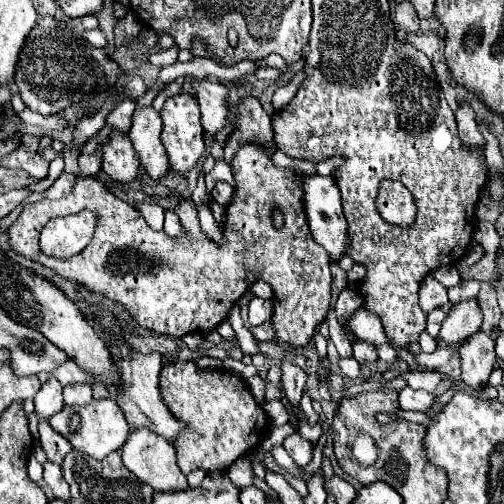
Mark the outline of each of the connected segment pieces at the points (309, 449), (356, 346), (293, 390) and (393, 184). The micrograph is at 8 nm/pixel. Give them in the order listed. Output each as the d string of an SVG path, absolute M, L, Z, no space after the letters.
M299 433L289 435L289 437L285 439L283 447L285 447L285 451L291 455L291 459L293 459L299 467L309 465L311 459L313 459L313 445L311 445L309 441L301 439Z
M353 339L353 355L355 355L355 359L377 359L375 345L369 345L369 343L357 341L357 339Z
M283 361L281 369L283 369L281 381L283 381L283 391L285 391L285 395L287 395L287 401L289 401L293 407L299 407L307 373L305 373L301 367L297 367L297 365L289 363L289 361Z
M383 181L377 197L377 211L393 225L407 225L415 221L413 197L399 181Z

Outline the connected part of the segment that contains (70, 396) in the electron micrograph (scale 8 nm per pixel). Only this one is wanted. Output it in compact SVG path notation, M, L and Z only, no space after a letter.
M83 383L83 385L69 385L65 387L65 405L73 407L83 407L85 403L91 403L91 385Z

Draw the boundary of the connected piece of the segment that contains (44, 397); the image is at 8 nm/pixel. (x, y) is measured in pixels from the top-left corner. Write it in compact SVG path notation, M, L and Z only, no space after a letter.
M49 379L35 395L35 409L39 415L49 419L63 407L63 385L57 379Z

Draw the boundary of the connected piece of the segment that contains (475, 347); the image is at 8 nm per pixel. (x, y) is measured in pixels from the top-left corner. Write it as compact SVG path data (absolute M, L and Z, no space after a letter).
M477 331L471 339L467 339L463 345L459 345L459 357L461 357L461 377L463 381L473 389L487 387L487 379L493 371L495 363L495 341L487 337L483 331Z

